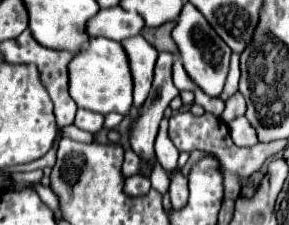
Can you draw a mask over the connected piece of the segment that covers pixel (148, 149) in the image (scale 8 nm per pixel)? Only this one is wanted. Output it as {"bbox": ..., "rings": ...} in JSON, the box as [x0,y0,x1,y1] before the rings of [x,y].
{"bbox":[129,52,179,160],"rings":[[[159,52],[151,92],[147,100],[143,102],[143,106],[139,108],[139,116],[131,120],[131,126],[129,126],[129,144],[132,150],[145,160],[155,156],[153,142],[159,130],[159,122],[169,102],[175,96],[179,96],[179,90],[173,86],[173,80],[171,80],[171,66],[173,66],[173,54]]]}

